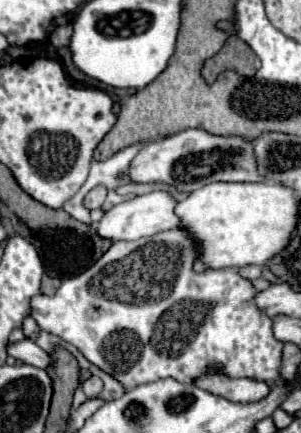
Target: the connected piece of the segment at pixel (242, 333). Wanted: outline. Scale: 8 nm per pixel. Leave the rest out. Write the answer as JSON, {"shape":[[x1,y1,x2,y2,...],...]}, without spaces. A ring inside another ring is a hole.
{"shape":[[185,228,165,230,135,242,117,240,97,264,81,276,63,280,57,294,35,296,31,300,31,318,35,318,41,330,73,344,91,364,119,380,125,390,159,378,175,378,185,386,193,386,209,368,229,378,265,382,269,388,283,382,279,374,283,342,273,336,273,320,253,304,257,290,251,280,243,278,235,268,207,268,205,272,195,272,195,258,197,240,193,240]]}

